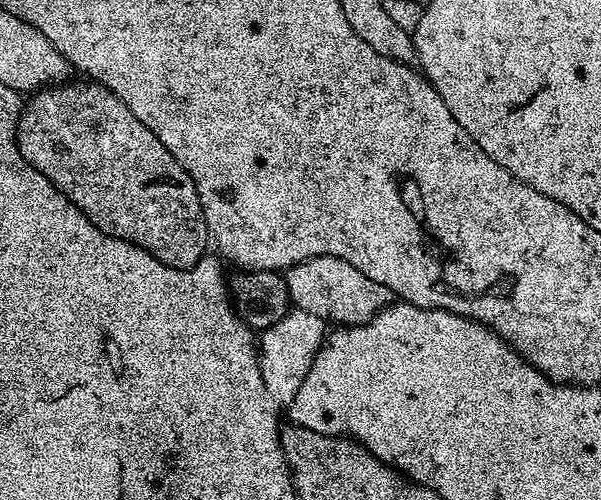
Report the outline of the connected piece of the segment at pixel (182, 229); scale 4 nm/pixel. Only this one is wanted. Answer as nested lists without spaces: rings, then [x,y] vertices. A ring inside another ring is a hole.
[[[65,80],[59,84],[46,85],[36,90],[29,97],[32,98],[29,102],[27,99],[23,103],[20,119],[16,122],[16,143],[22,156],[35,170],[42,172],[42,176],[49,178],[103,234],[126,240],[146,252],[150,252],[150,256],[154,256],[162,264],[173,266],[176,270],[188,269],[189,266],[193,266],[194,263],[205,257],[207,250],[204,249],[210,246],[208,225],[204,219],[202,204],[198,200],[198,192],[194,188],[194,180],[190,180],[190,176],[182,168],[182,164],[178,164],[178,160],[174,160],[174,156],[168,151],[168,146],[162,144],[162,140],[158,140],[158,136],[154,136],[154,132],[150,132],[150,128],[146,128],[146,124],[142,124],[142,120],[138,120],[138,116],[134,112],[130,112],[130,108],[126,108],[126,104],[122,104],[122,100],[118,96],[114,96],[114,92],[106,89],[103,82],[80,81],[84,82]]]

